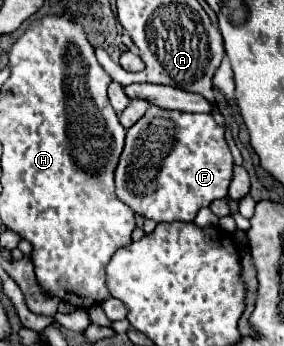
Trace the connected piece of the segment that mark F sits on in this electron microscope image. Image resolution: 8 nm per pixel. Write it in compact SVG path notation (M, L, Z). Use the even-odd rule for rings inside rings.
M150 106L146 114L126 132L126 146L116 166L116 194L144 218L152 218L156 222L192 222L202 206L210 206L212 200L228 194L232 166L234 162L224 140L224 128L218 126L210 114L172 112Z

